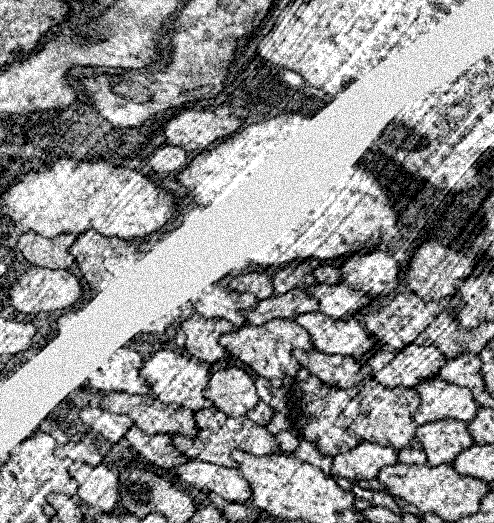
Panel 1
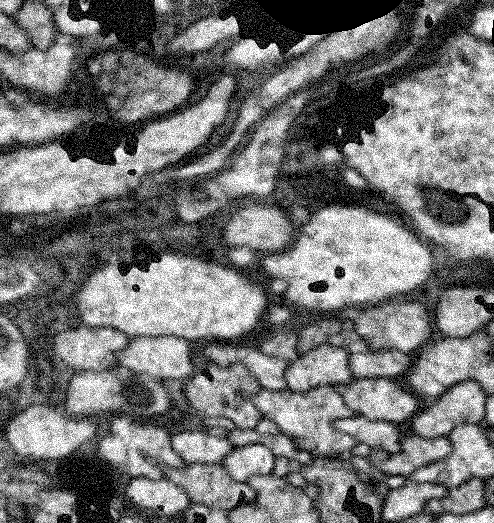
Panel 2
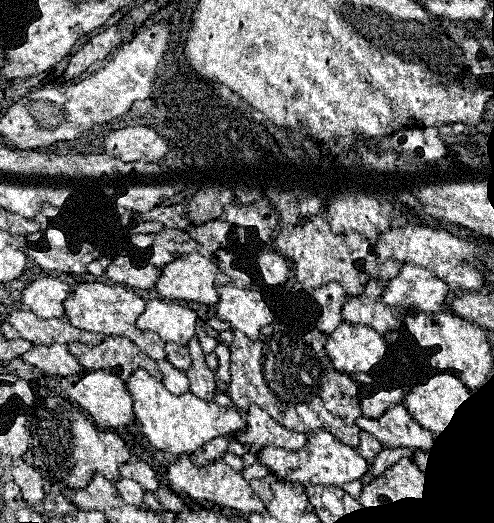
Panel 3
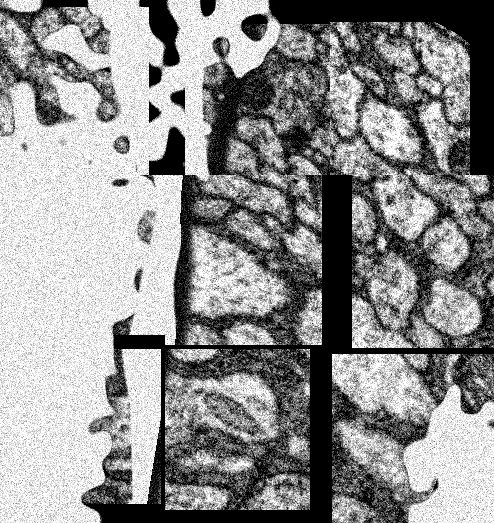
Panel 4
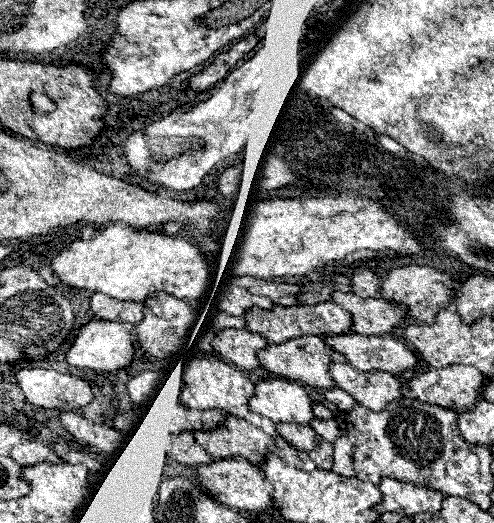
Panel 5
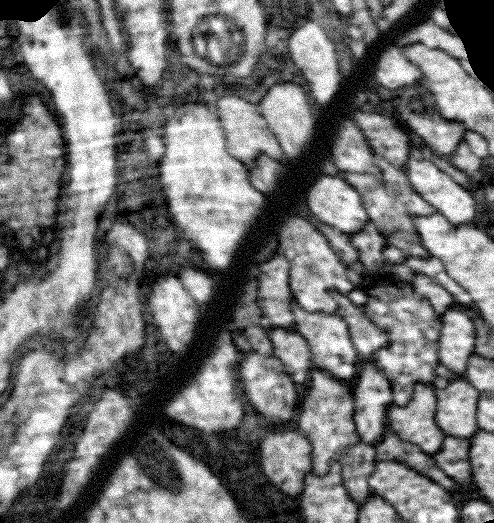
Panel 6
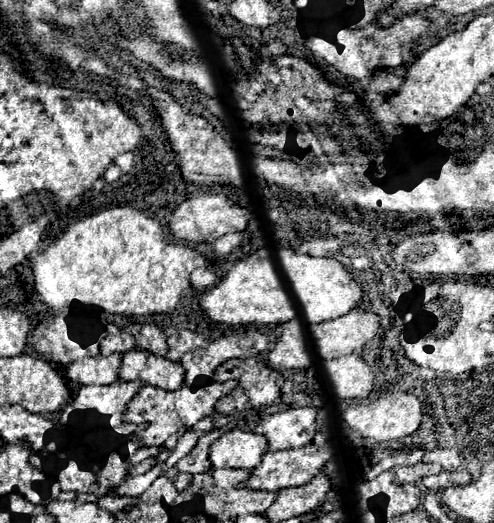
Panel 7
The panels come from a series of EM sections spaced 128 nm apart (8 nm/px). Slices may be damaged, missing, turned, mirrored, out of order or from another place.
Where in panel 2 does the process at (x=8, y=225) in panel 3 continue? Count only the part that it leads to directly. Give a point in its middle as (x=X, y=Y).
(x=91, y=349)

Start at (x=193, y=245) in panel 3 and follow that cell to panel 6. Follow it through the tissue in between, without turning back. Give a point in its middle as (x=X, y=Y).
(x=275, y=296)

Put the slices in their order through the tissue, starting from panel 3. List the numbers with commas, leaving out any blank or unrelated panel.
3, 5, 4, 1, 6, 7, 2

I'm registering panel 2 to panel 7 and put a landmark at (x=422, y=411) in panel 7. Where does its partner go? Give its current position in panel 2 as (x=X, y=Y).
(x=7, y=435)

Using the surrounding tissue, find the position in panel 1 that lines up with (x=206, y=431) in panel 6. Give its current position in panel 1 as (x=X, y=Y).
(x=406, y=201)

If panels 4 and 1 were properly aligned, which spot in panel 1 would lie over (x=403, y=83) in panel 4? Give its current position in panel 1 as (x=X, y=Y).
(x=213, y=521)

